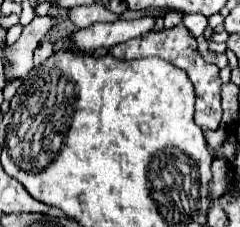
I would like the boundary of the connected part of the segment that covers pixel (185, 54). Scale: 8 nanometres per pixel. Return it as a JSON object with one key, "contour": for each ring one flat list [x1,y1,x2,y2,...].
{"contour":[[180,23,174,29,162,29,160,33,152,31,146,33,144,37,136,37,132,41,126,41,122,45,116,45,110,49,110,53,118,59,140,59,140,57,162,57,164,61,172,63,174,67,186,71,188,79,194,85,194,93,196,93,196,111,194,111,194,123,198,127,206,129,218,129,220,125,220,117,222,117,222,107,220,107,220,69,216,69,216,65,210,65,202,59,202,55,196,49,196,39,194,35]]}

